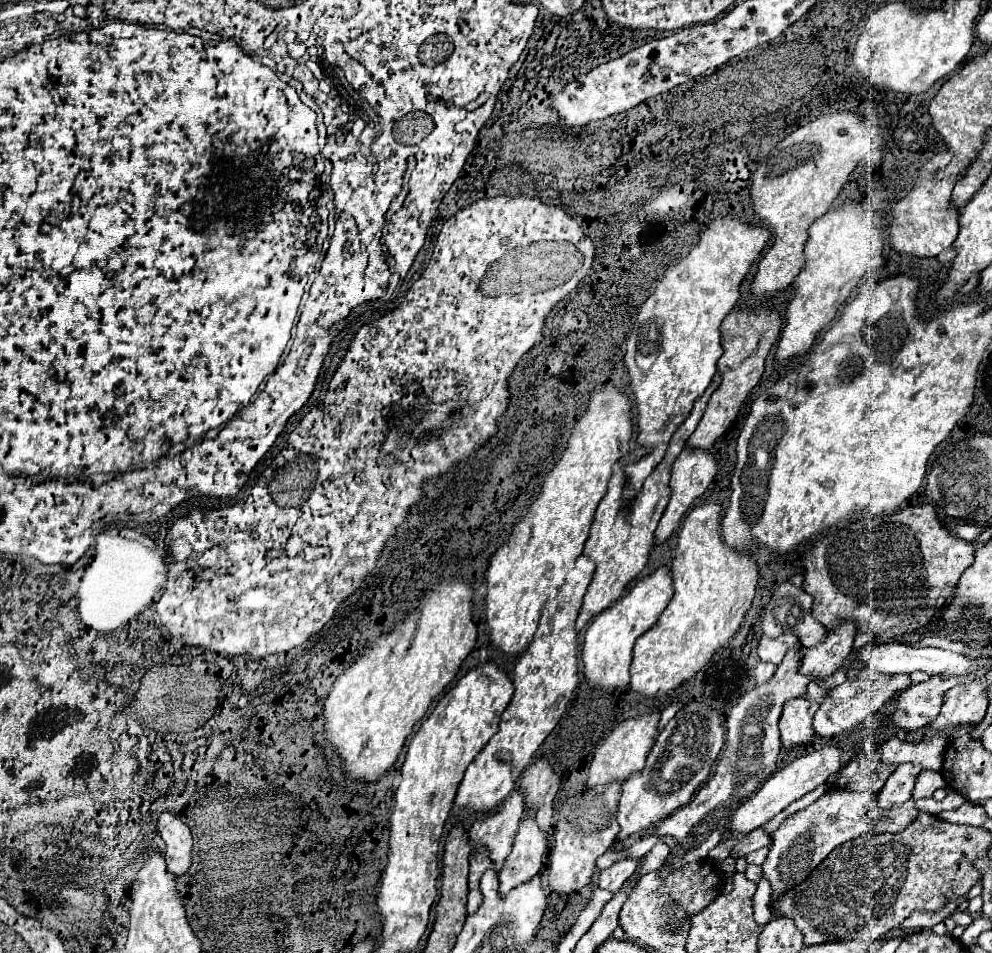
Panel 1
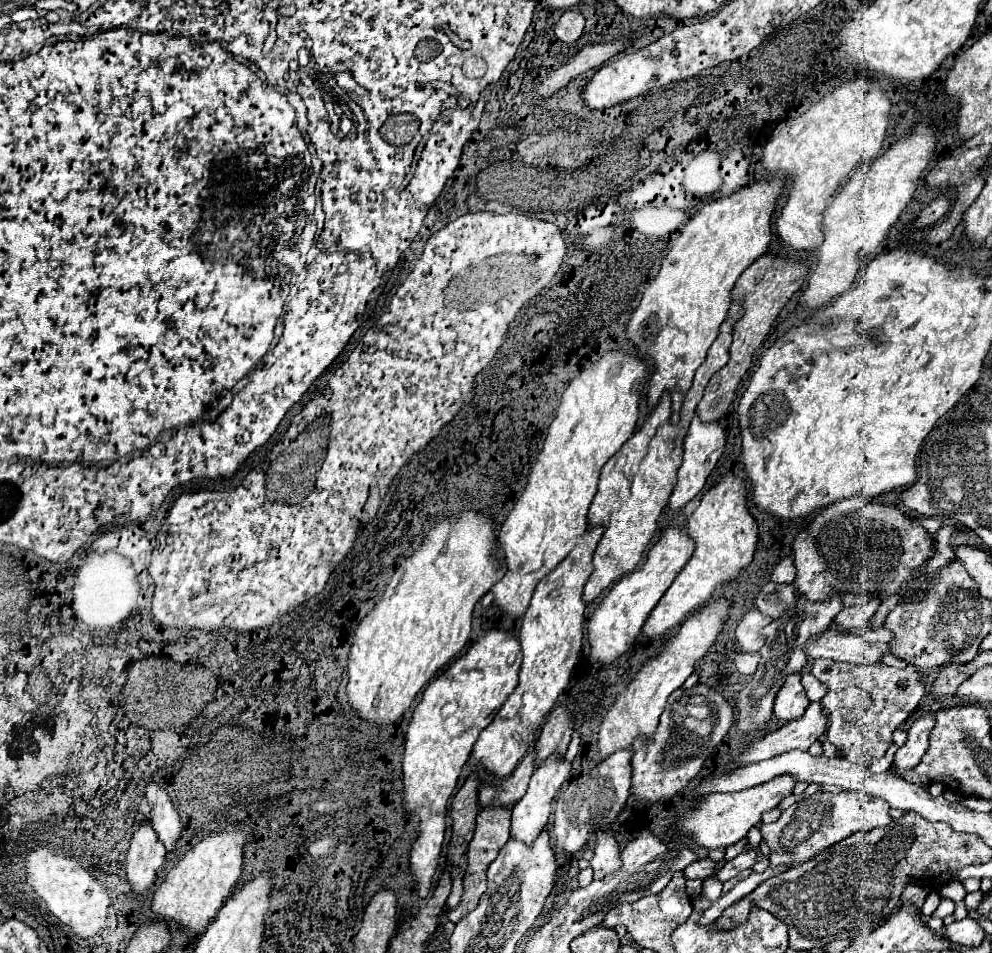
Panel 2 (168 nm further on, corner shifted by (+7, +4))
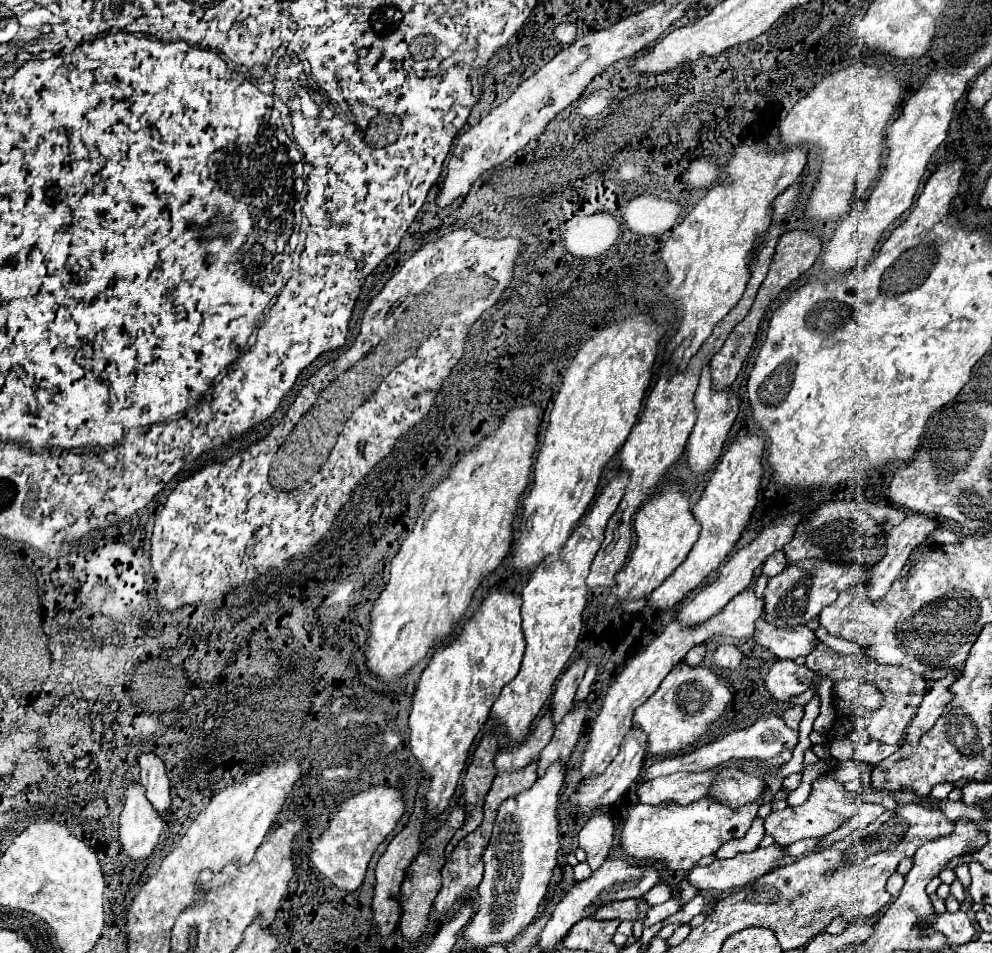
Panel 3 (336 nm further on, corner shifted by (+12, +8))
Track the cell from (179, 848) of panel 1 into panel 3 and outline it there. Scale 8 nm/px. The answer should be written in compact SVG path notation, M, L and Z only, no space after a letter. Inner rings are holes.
M142 752L138 756L138 764L140 782L146 788L146 796L152 802L152 806L160 812L160 816L164 816L170 806L170 782L166 776L164 762L154 752Z

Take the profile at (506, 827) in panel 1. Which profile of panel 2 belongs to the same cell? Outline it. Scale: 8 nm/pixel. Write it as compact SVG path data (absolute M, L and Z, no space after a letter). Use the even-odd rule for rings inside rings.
M529 750L505 780L501 780L495 786L481 788L481 792L479 792L479 808L485 808L485 806L509 808L511 804L519 802L525 796L529 778L531 778L531 774L535 770L533 768L533 758L535 758L535 754L533 754L533 750Z

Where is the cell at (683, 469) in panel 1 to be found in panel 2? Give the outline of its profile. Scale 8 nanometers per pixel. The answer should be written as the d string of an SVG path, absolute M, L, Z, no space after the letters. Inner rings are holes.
M695 416L691 420L689 432L685 436L685 452L683 452L683 462L679 466L679 472L677 472L677 484L675 484L675 490L673 490L673 494L669 496L669 502L667 502L669 512L679 512L691 498L695 498L701 492L701 488L707 482L707 476L715 468L723 450L725 450L725 430L723 430L723 426L719 422L703 424Z

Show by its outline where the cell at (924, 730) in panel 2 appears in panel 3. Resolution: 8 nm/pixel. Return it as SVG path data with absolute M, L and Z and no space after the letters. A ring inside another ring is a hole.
M946 674L944 678L936 680L932 690L924 696L922 704L920 704L920 710L916 714L916 718L912 720L912 724L908 726L908 732L904 736L904 740L908 744L918 744L920 736L932 728L932 724L936 724L936 720L942 716L946 704L952 700L952 692L950 692L950 686L952 682L956 680L958 676L954 674Z

